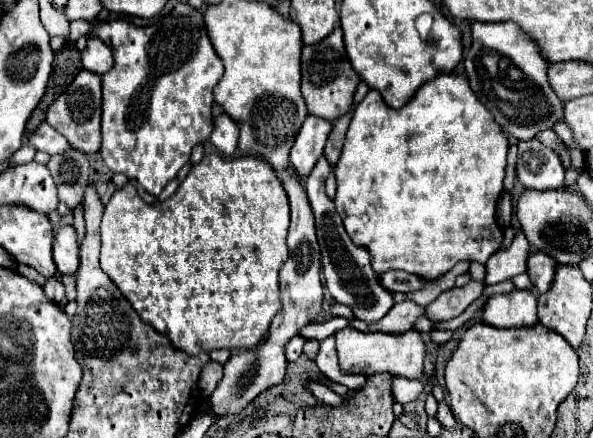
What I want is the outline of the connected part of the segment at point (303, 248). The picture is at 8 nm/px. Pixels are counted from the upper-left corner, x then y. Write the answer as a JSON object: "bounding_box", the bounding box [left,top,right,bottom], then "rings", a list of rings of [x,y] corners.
{"bounding_box":[202,182,322,416],"rings":[[[284,182],[288,200],[290,200],[290,212],[292,212],[292,222],[290,222],[290,230],[288,230],[288,250],[290,250],[290,258],[282,264],[280,268],[280,302],[282,302],[282,310],[274,316],[272,320],[272,328],[268,330],[266,342],[254,350],[248,352],[240,352],[234,354],[226,364],[224,364],[224,378],[220,380],[220,384],[216,386],[216,390],[212,392],[212,396],[208,398],[212,404],[212,410],[202,408],[202,412],[210,412],[216,416],[224,416],[224,414],[238,414],[250,400],[254,400],[258,394],[262,394],[264,390],[280,384],[284,380],[286,374],[286,344],[294,338],[300,336],[300,330],[308,324],[316,324],[316,318],[322,310],[322,280],[320,280],[320,246],[316,240],[316,230],[314,230],[314,216],[312,216],[312,208],[308,202],[308,196],[304,192],[304,186],[298,182]]]}

